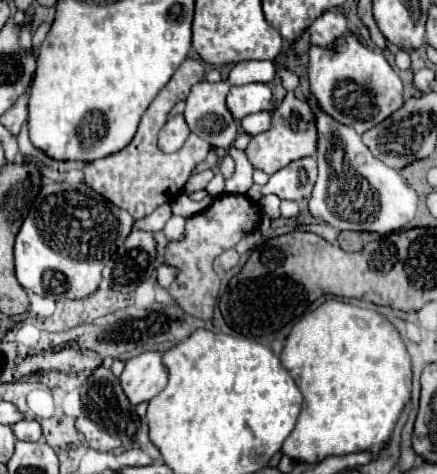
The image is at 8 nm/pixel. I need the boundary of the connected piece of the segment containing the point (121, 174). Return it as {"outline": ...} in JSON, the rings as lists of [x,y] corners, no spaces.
{"outline":[[[187,58],[177,72],[171,76],[171,80],[167,82],[167,86],[157,94],[157,98],[151,102],[151,106],[147,108],[147,112],[143,114],[141,122],[139,122],[139,130],[135,134],[135,138],[131,140],[131,144],[127,148],[123,148],[121,152],[95,160],[91,164],[85,166],[85,182],[99,192],[105,200],[113,202],[115,206],[127,210],[135,220],[137,218],[145,218],[149,216],[157,206],[161,204],[169,204],[173,202],[179,192],[183,190],[187,178],[191,176],[191,172],[195,170],[195,166],[199,162],[205,160],[207,152],[209,152],[209,144],[201,138],[197,138],[195,134],[189,136],[189,142],[183,144],[183,148],[179,152],[173,154],[163,154],[157,148],[157,134],[159,130],[165,126],[165,120],[171,112],[171,108],[179,102],[185,100],[189,90],[203,80],[205,68],[199,60]]]}

